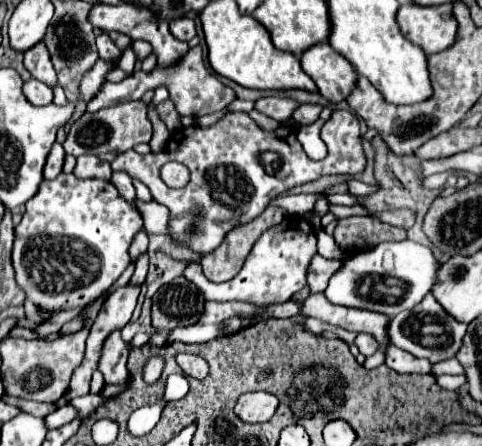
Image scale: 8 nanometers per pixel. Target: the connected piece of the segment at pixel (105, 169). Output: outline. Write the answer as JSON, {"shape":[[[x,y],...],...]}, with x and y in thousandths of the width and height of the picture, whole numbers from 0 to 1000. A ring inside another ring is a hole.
{"shape":[[[172,348],[160,357],[160,374],[156,374],[156,397],[164,401],[230,401],[230,370],[222,361],[205,361],[197,348]]]}

